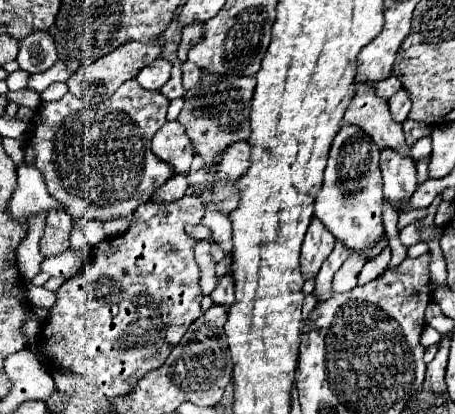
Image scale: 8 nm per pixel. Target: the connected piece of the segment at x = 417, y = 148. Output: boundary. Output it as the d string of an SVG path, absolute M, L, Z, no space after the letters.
M421 137L413 147L411 147L411 155L415 161L421 161L421 159L427 159L431 155L431 137Z

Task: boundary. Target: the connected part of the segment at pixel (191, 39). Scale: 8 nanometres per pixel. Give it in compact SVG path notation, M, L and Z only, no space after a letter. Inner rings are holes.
M189 25L183 29L183 37L181 37L181 43L177 49L177 57L181 63L187 61L187 53L199 41L199 37L201 37L201 25Z

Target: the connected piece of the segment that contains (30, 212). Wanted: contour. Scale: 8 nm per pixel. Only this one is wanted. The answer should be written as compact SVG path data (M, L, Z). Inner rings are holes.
M23 163L19 167L17 189L7 205L9 217L21 225L29 225L35 215L60 207L61 204L49 195L43 175L35 167Z

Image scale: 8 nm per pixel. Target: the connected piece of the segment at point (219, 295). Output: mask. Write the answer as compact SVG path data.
M223 275L217 281L217 287L211 291L211 301L219 305L231 305L233 303L233 279L231 275Z

